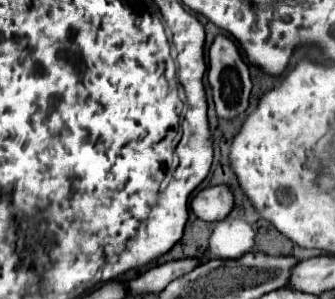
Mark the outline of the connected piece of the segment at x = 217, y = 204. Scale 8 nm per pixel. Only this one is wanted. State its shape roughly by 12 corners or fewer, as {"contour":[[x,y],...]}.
{"contour":[[228,187],[202,189],[190,203],[202,221],[222,221],[234,205]]}

